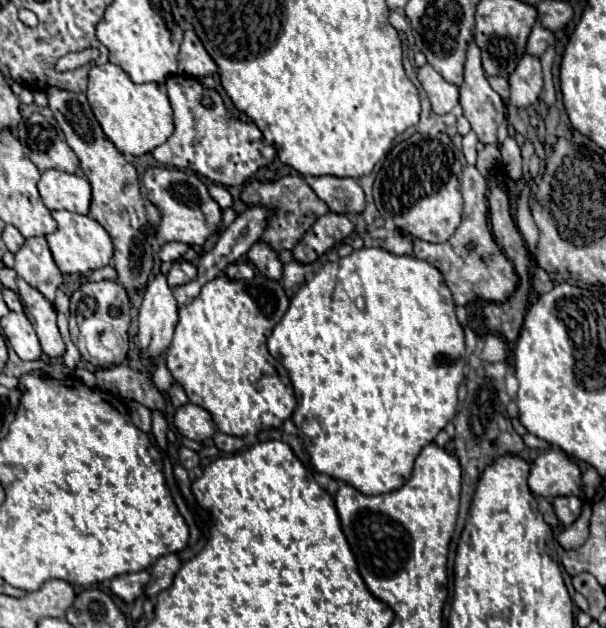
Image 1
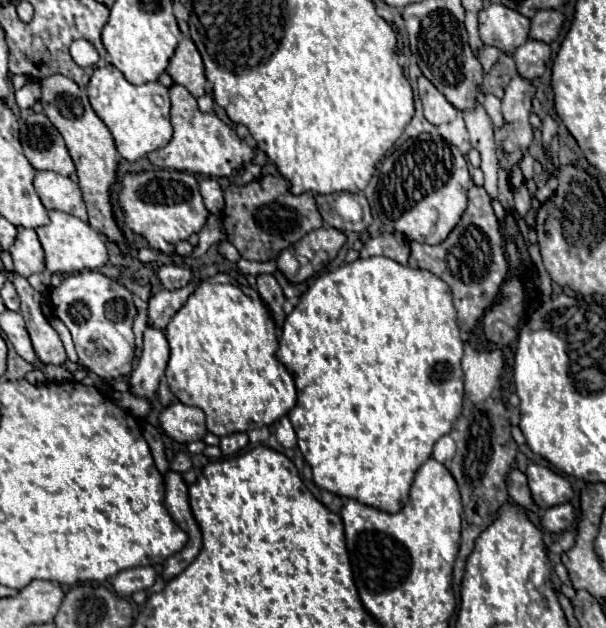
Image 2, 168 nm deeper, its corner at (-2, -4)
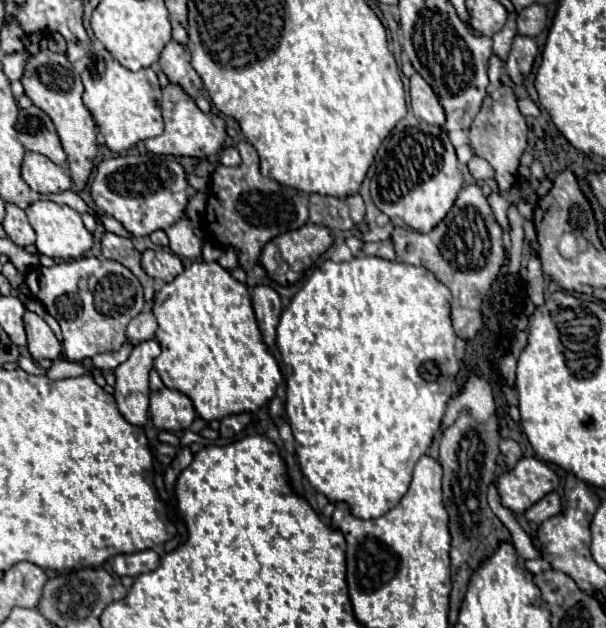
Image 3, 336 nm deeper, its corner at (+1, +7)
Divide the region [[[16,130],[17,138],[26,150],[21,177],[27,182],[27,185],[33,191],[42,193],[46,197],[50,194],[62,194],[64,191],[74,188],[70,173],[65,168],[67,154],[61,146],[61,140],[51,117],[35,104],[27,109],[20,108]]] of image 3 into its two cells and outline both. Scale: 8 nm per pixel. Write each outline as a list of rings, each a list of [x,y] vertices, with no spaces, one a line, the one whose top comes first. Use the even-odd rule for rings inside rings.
[[[32,104],[31,107],[27,107],[27,109],[20,108],[16,130],[17,138],[19,139],[20,144],[23,144],[23,148],[26,151],[41,153],[41,155],[45,155],[45,157],[51,159],[53,163],[65,166],[67,154],[61,146],[61,140],[55,124],[51,121],[51,117],[49,117],[41,108],[35,106],[35,104]]]
[[[26,151],[21,177],[33,191],[42,193],[46,197],[50,194],[62,194],[64,191],[74,188],[67,168],[53,163],[51,159],[41,153]]]

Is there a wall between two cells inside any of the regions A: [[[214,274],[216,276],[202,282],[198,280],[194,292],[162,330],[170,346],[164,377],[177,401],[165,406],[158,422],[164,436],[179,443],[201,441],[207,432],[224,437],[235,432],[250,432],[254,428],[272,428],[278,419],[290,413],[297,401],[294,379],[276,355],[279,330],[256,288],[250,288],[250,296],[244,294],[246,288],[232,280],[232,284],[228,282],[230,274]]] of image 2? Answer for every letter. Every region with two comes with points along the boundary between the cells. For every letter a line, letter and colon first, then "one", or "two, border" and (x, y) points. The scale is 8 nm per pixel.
A: two, border (177, 401), (179, 400), (187, 405), (198, 407), (203, 412), (205, 427), (208, 431)

